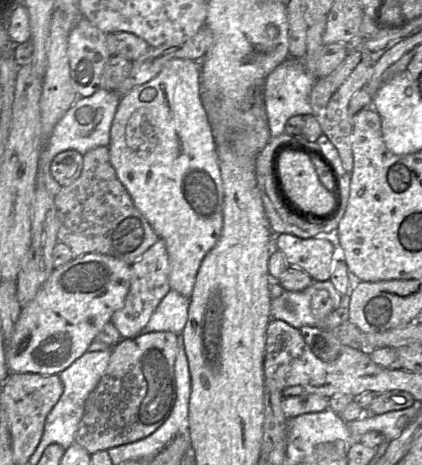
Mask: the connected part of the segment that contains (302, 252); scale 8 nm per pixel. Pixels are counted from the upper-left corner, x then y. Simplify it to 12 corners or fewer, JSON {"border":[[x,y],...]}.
{"border":[[274,234],[286,262],[329,280],[337,250],[325,236]]}

